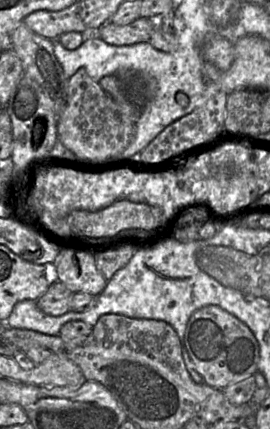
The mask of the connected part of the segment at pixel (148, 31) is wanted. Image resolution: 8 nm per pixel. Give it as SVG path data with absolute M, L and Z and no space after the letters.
M138 18L127 25L108 22L100 28L98 36L110 45L124 46L149 42L153 33L153 20Z

